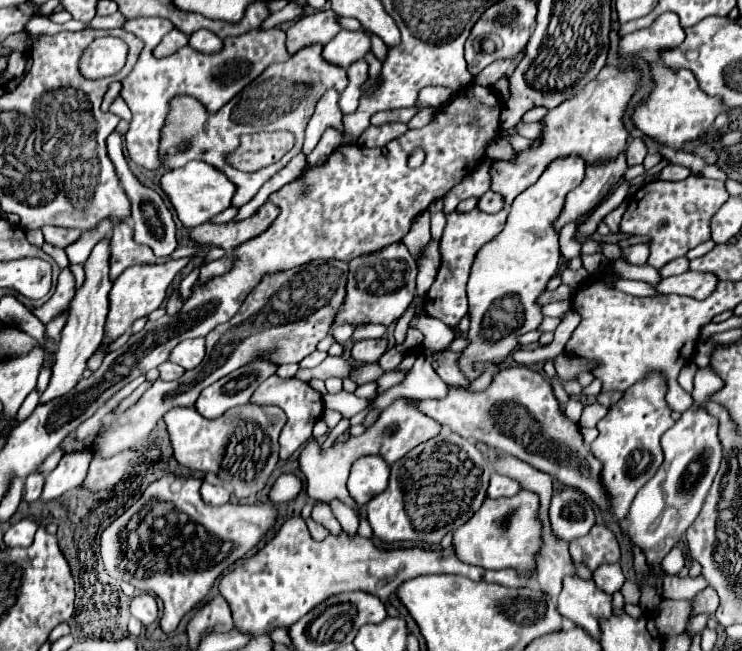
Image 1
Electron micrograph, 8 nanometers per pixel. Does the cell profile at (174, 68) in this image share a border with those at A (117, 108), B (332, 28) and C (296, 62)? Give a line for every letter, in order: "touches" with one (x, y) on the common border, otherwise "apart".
A: touches (128, 107)
B: touches (285, 44)
C: touches (205, 105)

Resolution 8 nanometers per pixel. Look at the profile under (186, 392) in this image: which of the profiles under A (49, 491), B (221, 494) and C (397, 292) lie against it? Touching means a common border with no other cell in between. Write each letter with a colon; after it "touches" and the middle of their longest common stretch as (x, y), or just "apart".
A: touches (83, 449)
B: apart
C: touches (345, 293)

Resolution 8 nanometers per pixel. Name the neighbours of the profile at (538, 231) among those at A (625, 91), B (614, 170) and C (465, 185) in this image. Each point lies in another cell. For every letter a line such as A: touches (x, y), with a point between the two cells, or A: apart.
A: touches (544, 172)
B: touches (565, 200)
C: apart

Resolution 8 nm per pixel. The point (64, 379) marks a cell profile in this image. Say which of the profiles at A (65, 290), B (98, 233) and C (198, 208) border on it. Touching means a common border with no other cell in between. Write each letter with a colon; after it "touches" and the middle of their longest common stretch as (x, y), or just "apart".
A: touches (72, 299)
B: touches (93, 247)
C: apart

